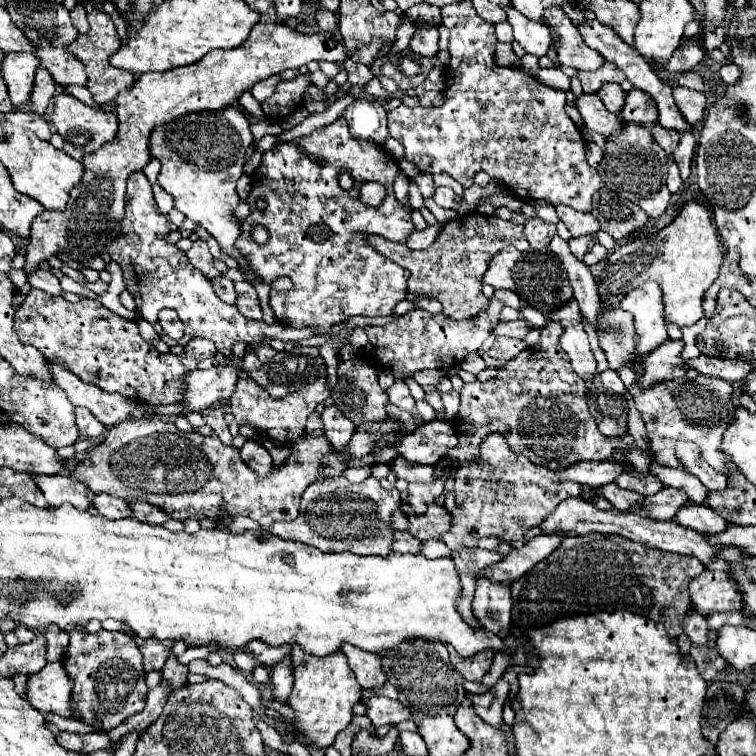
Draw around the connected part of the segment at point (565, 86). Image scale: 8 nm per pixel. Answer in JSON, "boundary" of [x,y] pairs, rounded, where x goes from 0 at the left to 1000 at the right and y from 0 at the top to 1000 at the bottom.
{"boundary":[[[714,93],[709,103],[720,111],[730,114],[730,116],[738,116],[738,119],[746,119],[746,122],[754,119],[754,103],[743,93]]]}

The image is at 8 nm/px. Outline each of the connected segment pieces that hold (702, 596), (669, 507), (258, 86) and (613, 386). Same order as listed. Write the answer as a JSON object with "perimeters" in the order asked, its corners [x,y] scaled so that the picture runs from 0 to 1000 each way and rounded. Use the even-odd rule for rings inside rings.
{"perimeters":[[[[931,754],[926,762],[913,767],[913,791],[915,802],[926,812],[937,812],[944,807],[979,807],[984,802],[984,786],[974,767],[950,754]]],[[[876,646],[873,651],[854,656],[852,661],[852,675],[836,672],[836,677],[862,685],[862,688],[889,688],[905,667],[910,667],[910,653],[897,646]]],[[[360,101],[360,103],[352,103],[352,106],[344,106],[344,108],[339,108],[336,114],[333,114],[333,127],[341,132],[341,135],[349,135],[352,130],[357,130],[360,124],[362,124],[362,119],[365,119],[365,111],[370,108],[370,103],[368,101]]],[[[802,489],[802,492],[796,492],[796,495],[794,495],[794,503],[796,503],[796,508],[799,508],[802,516],[810,516],[812,521],[825,524],[825,519],[828,519],[825,505],[817,500],[817,495],[815,495],[812,489]]]]}

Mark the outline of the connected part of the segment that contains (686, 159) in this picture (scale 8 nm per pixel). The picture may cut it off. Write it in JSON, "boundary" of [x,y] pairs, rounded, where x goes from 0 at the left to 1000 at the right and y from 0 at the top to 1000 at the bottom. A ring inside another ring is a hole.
{"boundary":[[[910,172],[910,175],[902,177],[902,183],[899,183],[899,188],[897,188],[894,198],[892,198],[892,212],[894,212],[897,222],[899,222],[902,238],[907,238],[910,230],[913,230],[913,214],[915,214],[915,206],[918,206],[918,193],[921,193],[921,183]]]}

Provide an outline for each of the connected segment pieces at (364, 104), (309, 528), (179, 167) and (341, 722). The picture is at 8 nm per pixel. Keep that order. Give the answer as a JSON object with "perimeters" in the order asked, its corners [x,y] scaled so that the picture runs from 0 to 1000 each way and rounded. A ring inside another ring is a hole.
{"perimeters":[[[[471,131],[455,148],[455,156],[460,159],[463,177],[471,184],[489,185],[508,190],[513,180],[513,156],[511,146],[497,132],[487,134]]],[[[447,630],[447,632],[437,632],[429,638],[415,638],[405,646],[402,656],[399,656],[399,667],[397,667],[396,681],[386,690],[365,690],[360,693],[352,706],[357,709],[370,709],[376,714],[394,714],[410,722],[418,722],[426,730],[466,730],[466,733],[497,733],[497,735],[516,735],[519,730],[519,717],[521,717],[521,698],[516,698],[519,693],[519,677],[526,675],[532,669],[529,661],[529,651],[524,646],[519,648],[508,648],[503,643],[503,635],[497,635],[495,630],[484,632],[476,640],[463,640],[458,632]]],[[[310,140],[286,146],[286,148],[246,151],[246,153],[235,156],[233,161],[204,169],[201,180],[198,180],[198,204],[214,214],[209,243],[230,262],[233,275],[241,283],[246,283],[246,288],[251,288],[254,294],[272,302],[288,317],[291,331],[310,344],[320,341],[320,333],[310,325],[310,320],[317,312],[317,294],[310,288],[310,275],[317,270],[317,262],[312,257],[312,241],[320,233],[325,198],[333,188],[336,188],[336,183],[331,175],[331,159],[320,146],[315,146]]],[[[386,852],[384,870],[389,878],[389,910],[381,931],[392,942],[389,968],[399,968],[405,979],[415,987],[437,987],[444,971],[458,966],[466,955],[466,937],[471,929],[479,926],[479,910],[476,905],[471,905],[471,897],[466,894],[466,884],[460,881],[455,862],[442,862],[431,870],[418,870],[407,868]]]]}

